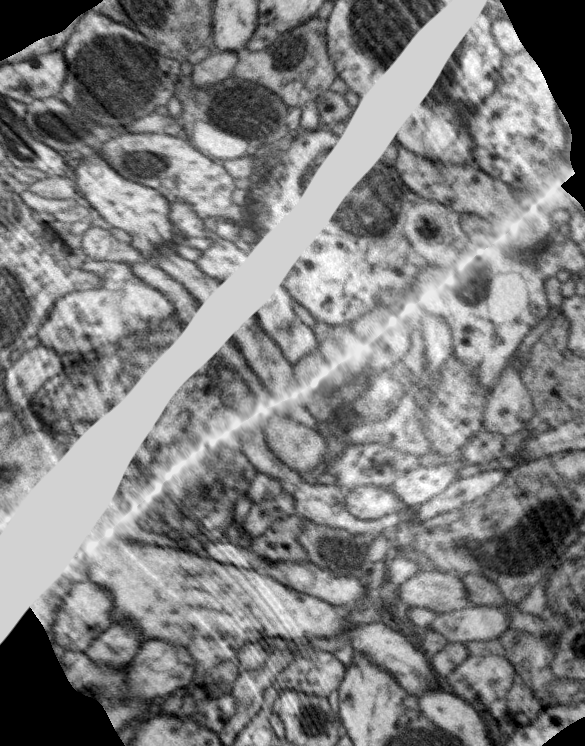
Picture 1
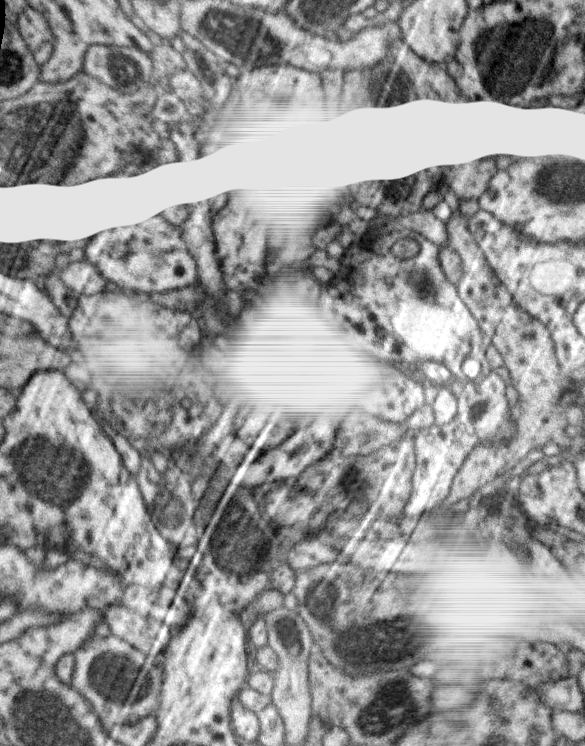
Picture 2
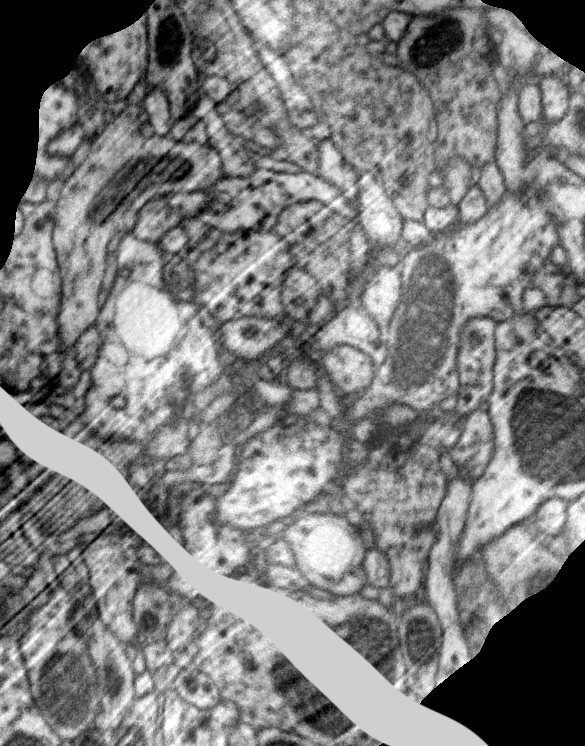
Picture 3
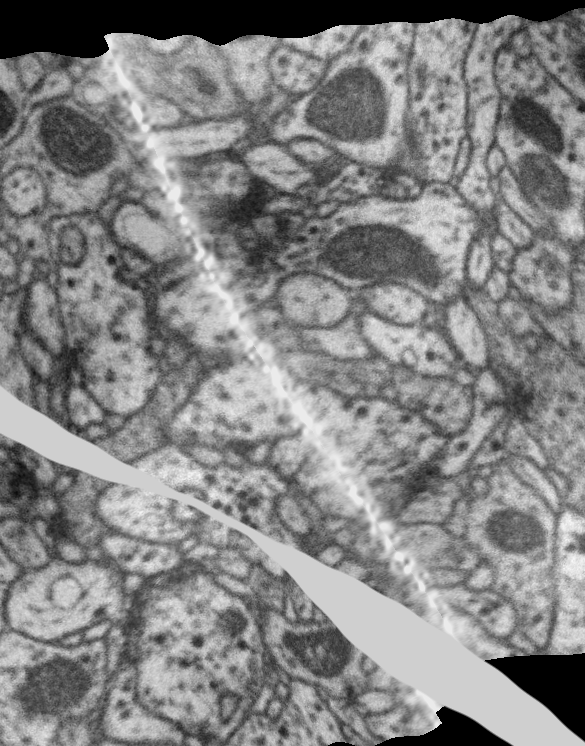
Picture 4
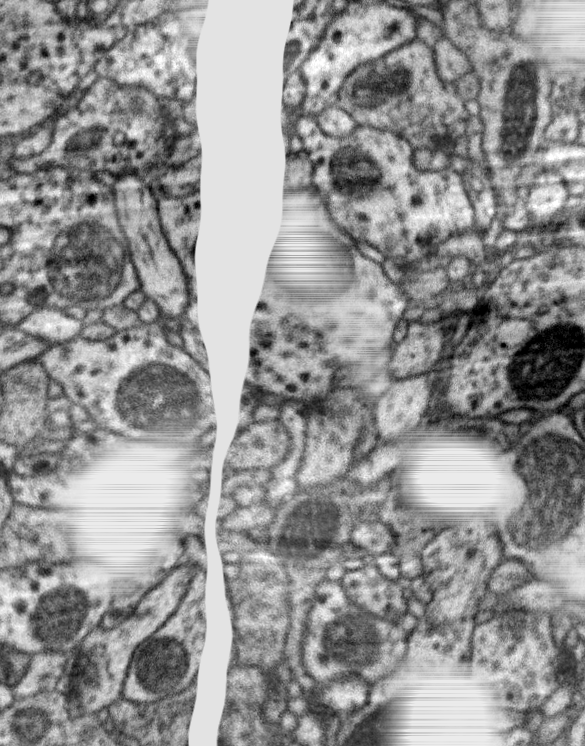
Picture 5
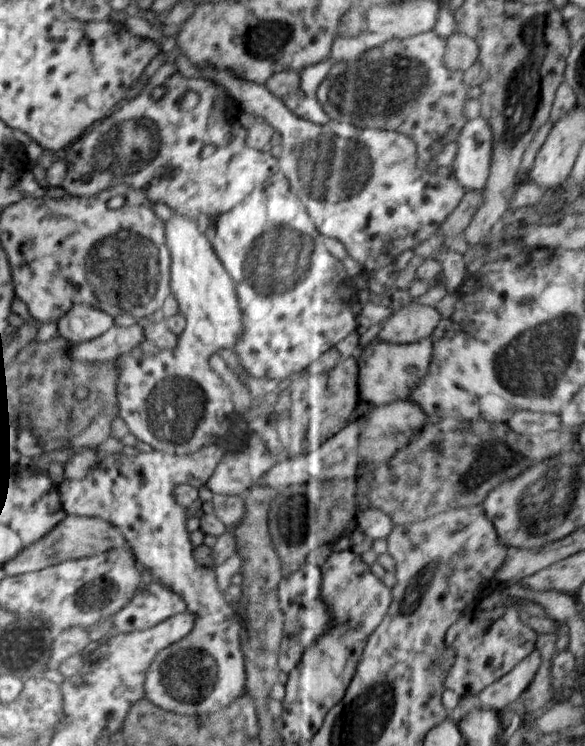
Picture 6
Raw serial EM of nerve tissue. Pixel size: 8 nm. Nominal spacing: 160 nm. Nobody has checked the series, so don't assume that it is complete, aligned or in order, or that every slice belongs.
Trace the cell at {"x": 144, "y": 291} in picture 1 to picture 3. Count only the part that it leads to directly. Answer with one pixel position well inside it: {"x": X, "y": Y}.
{"x": 330, "y": 549}

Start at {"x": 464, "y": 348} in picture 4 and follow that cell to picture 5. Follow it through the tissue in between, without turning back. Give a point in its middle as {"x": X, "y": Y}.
{"x": 373, "y": 538}

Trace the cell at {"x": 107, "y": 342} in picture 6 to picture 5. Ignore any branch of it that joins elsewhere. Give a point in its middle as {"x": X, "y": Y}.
{"x": 12, "y": 347}

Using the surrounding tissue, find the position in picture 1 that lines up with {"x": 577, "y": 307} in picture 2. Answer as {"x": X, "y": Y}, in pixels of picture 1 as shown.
{"x": 510, "y": 134}

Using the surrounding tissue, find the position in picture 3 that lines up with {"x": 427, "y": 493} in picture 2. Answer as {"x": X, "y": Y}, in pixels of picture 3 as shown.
{"x": 279, "y": 188}

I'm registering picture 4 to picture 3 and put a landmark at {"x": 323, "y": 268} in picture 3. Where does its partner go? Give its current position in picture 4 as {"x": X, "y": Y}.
{"x": 401, "y": 382}

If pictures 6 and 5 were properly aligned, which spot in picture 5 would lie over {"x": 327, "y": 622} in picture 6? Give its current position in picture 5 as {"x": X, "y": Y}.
{"x": 340, "y": 633}

